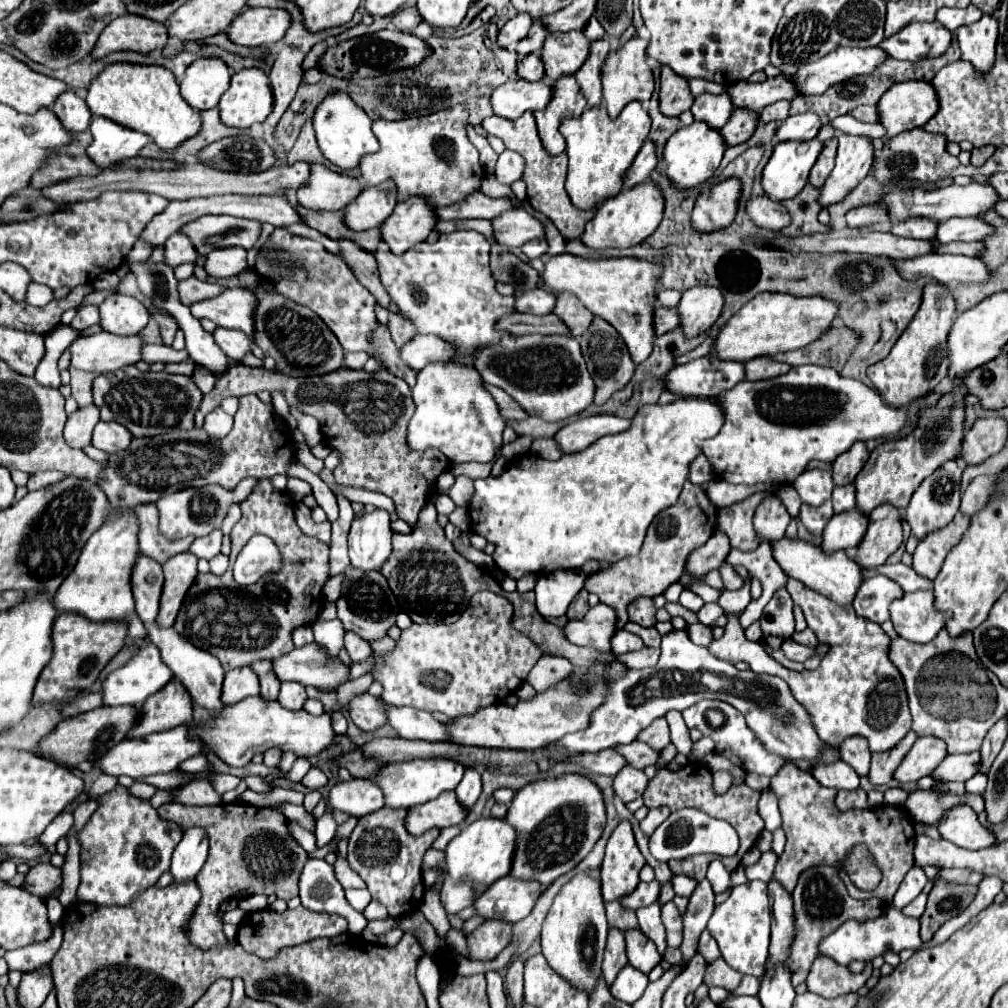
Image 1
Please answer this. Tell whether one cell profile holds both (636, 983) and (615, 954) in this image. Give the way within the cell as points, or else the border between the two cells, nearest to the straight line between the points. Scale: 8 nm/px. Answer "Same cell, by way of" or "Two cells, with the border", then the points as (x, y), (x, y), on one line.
Two cells, with the border (609, 986), (611, 986), (611, 984), (616, 980), (617, 974), (628, 964)

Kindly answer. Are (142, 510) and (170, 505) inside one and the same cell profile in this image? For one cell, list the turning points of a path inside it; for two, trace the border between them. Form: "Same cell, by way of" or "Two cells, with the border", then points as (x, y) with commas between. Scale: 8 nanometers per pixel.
Two cells, with the border (156, 504), (159, 511), (159, 530), (165, 538), (169, 540), (183, 539), (188, 536), (195, 538)

